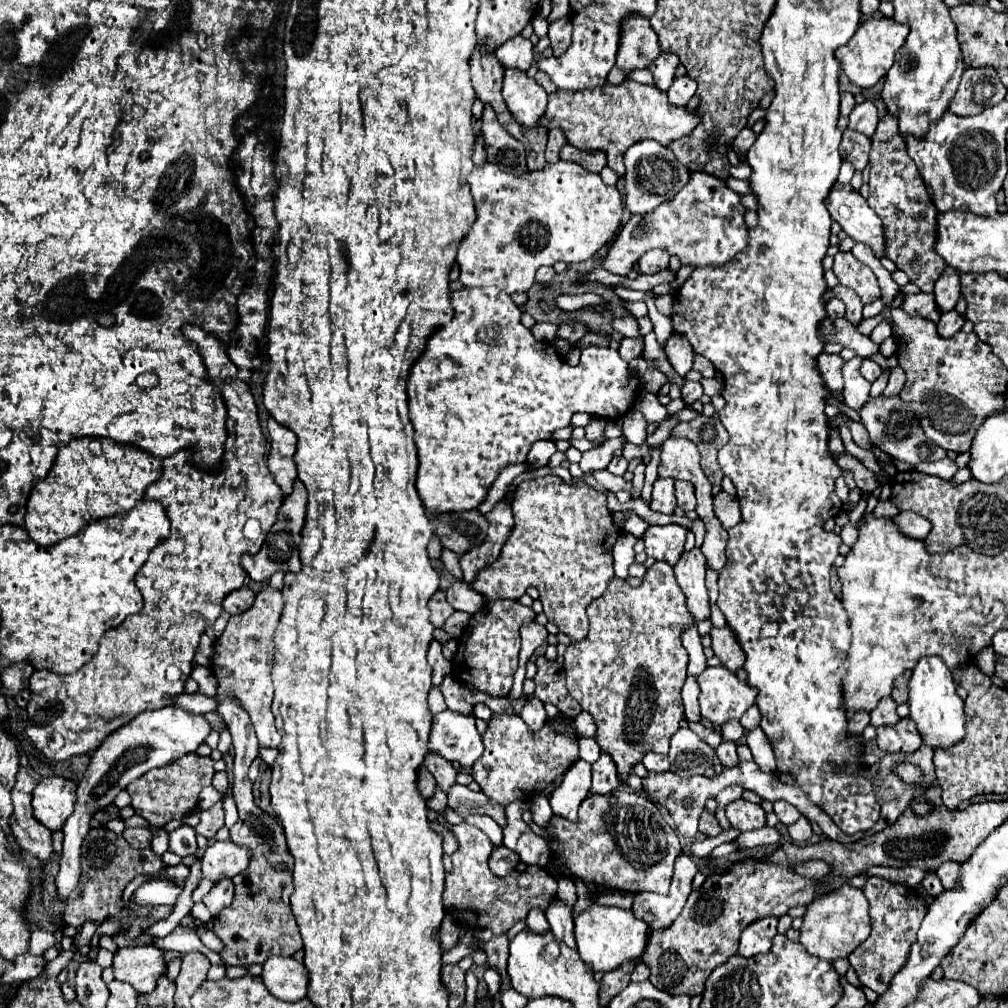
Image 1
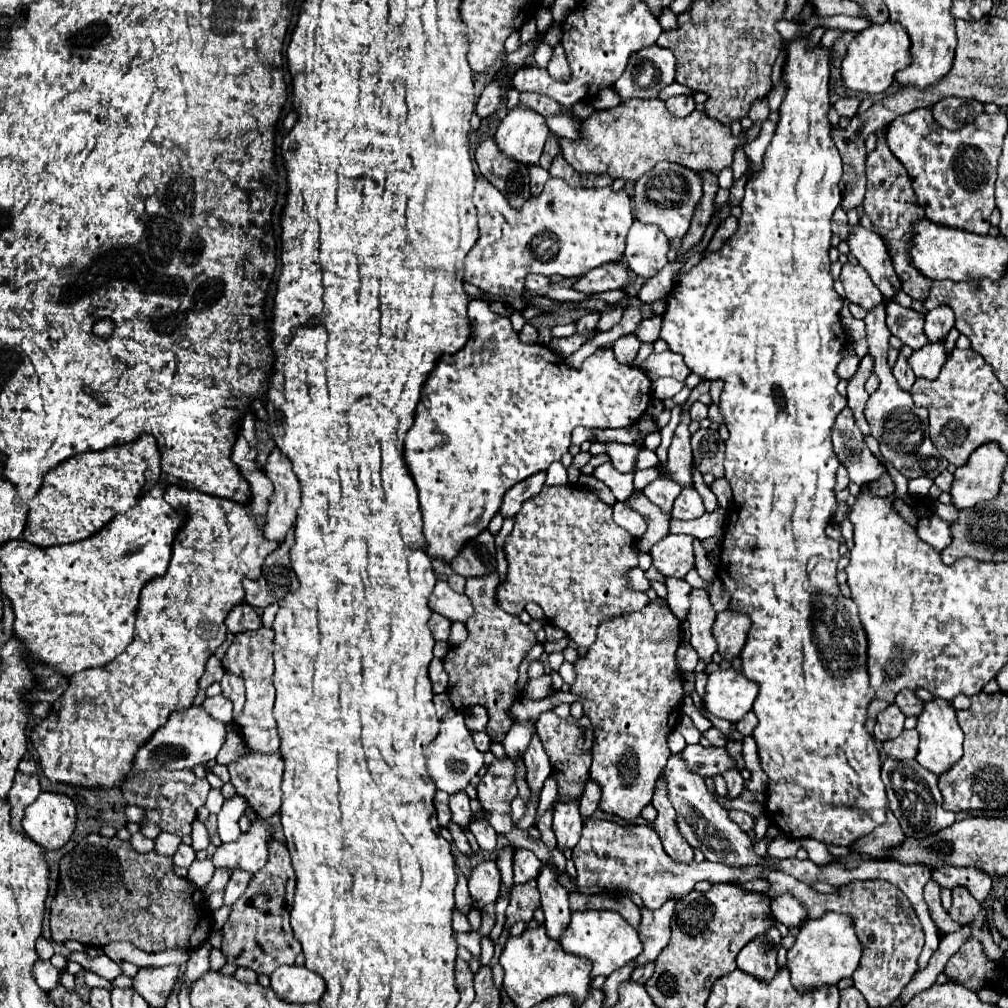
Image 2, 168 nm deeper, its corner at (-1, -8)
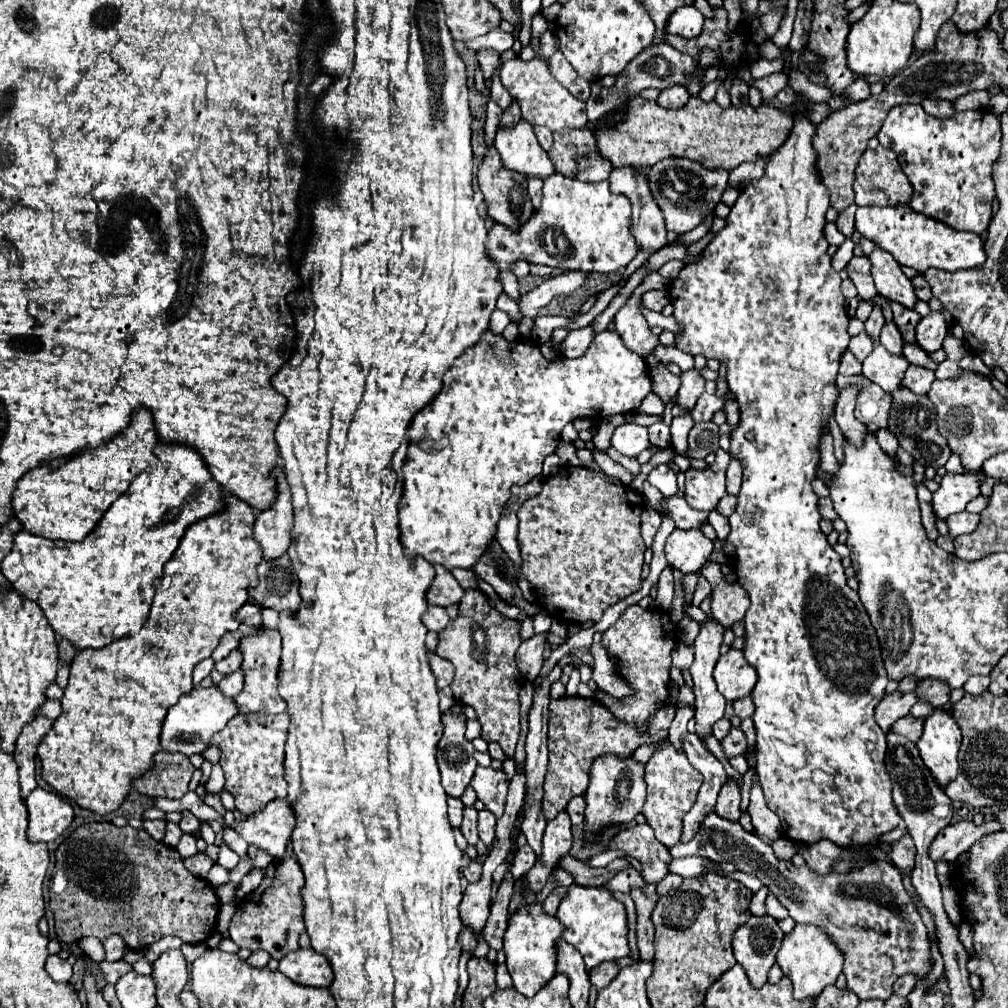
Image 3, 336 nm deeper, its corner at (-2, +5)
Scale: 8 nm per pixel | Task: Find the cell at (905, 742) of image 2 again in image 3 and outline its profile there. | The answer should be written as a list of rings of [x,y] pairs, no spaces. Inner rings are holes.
[[[904,716],[902,720],[894,722],[892,730],[894,734],[900,734],[900,736],[906,736],[910,742],[916,742],[920,736],[922,736],[922,718],[914,718],[914,716]]]

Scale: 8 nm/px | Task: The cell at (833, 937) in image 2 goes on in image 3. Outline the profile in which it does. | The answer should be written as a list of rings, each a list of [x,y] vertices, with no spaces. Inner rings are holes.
[[[796,924],[794,930],[784,936],[776,962],[782,966],[784,976],[788,976],[794,982],[794,998],[802,1000],[818,996],[828,984],[836,982],[836,978],[842,972],[844,956],[842,950],[834,944],[834,940],[826,936],[824,930],[814,928],[812,924]]]

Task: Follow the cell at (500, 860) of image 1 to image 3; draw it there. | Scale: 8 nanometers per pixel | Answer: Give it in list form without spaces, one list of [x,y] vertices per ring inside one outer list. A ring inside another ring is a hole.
[[[472,860],[462,872],[464,872],[464,878],[468,882],[478,882],[480,876],[482,876],[482,862],[480,860]]]

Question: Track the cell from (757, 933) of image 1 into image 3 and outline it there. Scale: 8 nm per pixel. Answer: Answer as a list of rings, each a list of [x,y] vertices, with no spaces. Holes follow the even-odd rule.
[[[764,914],[752,916],[738,932],[734,934],[732,948],[736,962],[744,966],[750,984],[760,988],[768,980],[768,970],[776,962],[780,942],[784,932],[778,926],[778,920]]]

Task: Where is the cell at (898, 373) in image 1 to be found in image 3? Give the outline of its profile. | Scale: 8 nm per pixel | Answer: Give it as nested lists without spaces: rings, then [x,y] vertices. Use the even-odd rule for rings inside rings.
[[[890,322],[890,324],[886,324],[886,326],[882,328],[880,342],[882,342],[882,346],[884,346],[890,354],[894,354],[894,356],[904,356],[904,354],[902,354],[904,340],[902,340],[902,336],[900,336],[900,332],[898,332],[898,328],[896,328],[894,322]]]

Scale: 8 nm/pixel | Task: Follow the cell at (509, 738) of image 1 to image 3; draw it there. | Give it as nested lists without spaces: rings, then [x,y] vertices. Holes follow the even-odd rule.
[[[476,768],[474,778],[472,778],[472,788],[478,794],[478,800],[484,802],[484,806],[500,818],[504,812],[506,804],[506,794],[508,794],[508,776],[506,772],[494,770],[494,768]]]

